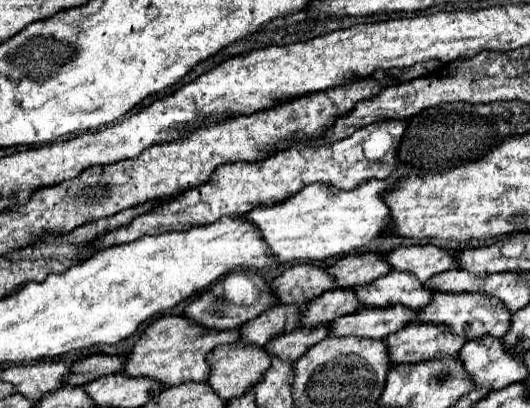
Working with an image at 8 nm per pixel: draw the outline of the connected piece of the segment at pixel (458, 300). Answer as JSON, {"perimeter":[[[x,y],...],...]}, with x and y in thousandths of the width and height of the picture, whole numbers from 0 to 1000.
{"perimeter":[[[819,721],[815,740],[789,765],[789,789],[819,789],[842,794],[849,809],[875,828],[906,828],[906,824],[936,824],[947,828],[955,809],[962,809],[966,770],[940,740],[940,730],[925,730],[921,721]]]}

